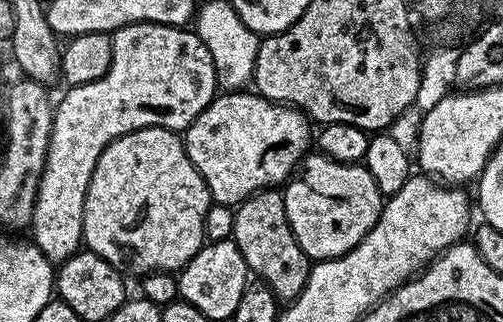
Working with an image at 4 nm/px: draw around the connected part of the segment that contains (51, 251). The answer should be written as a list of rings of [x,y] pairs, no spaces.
[[[130,22],[122,27],[116,42],[116,65],[104,77],[91,82],[88,92],[66,92],[70,94],[57,99],[54,108],[54,123],[50,133],[46,167],[38,185],[34,218],[29,225],[29,229],[34,230],[33,245],[54,264],[65,262],[73,254],[78,253],[83,245],[84,200],[88,184],[92,180],[92,172],[96,168],[96,160],[100,160],[100,152],[104,152],[104,148],[108,148],[112,140],[149,126],[184,132],[193,124],[194,118],[200,116],[204,108],[208,108],[219,89],[212,56],[193,29],[165,26],[159,22]]]

